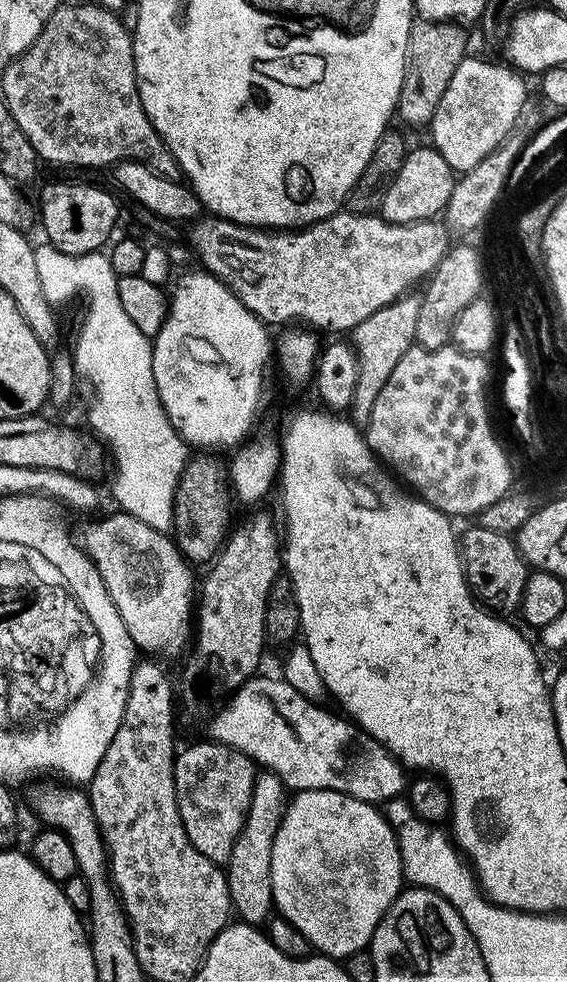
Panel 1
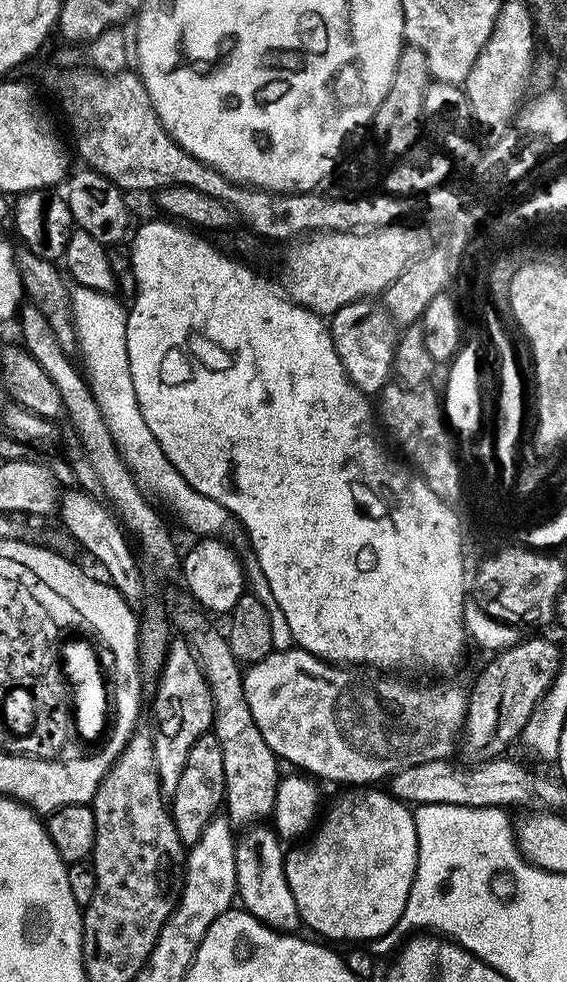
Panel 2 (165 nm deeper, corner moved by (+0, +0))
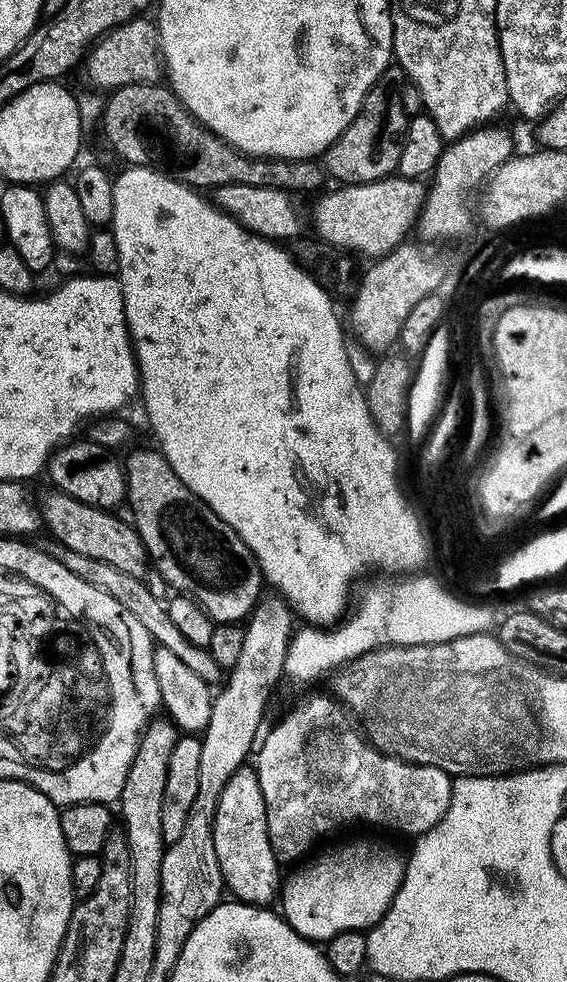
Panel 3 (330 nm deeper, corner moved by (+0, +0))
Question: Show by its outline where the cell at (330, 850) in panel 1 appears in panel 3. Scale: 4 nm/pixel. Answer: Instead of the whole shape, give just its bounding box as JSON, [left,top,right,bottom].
[282,840,405,942]

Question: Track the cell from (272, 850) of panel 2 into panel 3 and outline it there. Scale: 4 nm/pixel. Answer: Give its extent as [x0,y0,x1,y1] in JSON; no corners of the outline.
[212,767,282,906]

